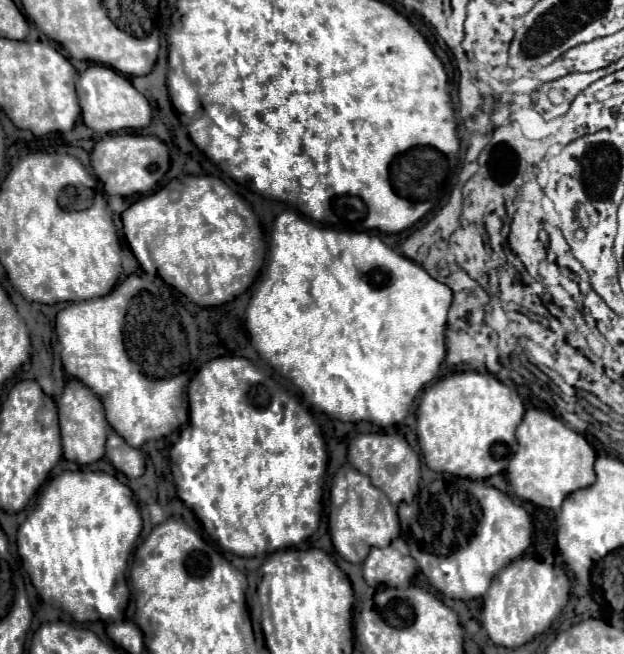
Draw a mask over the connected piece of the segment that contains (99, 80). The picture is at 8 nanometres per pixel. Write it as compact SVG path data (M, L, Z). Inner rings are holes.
M91 65L83 71L75 83L77 97L81 105L83 123L97 133L113 133L121 129L145 129L151 123L151 105L149 101L131 85L127 77L115 73L115 69L105 65Z

